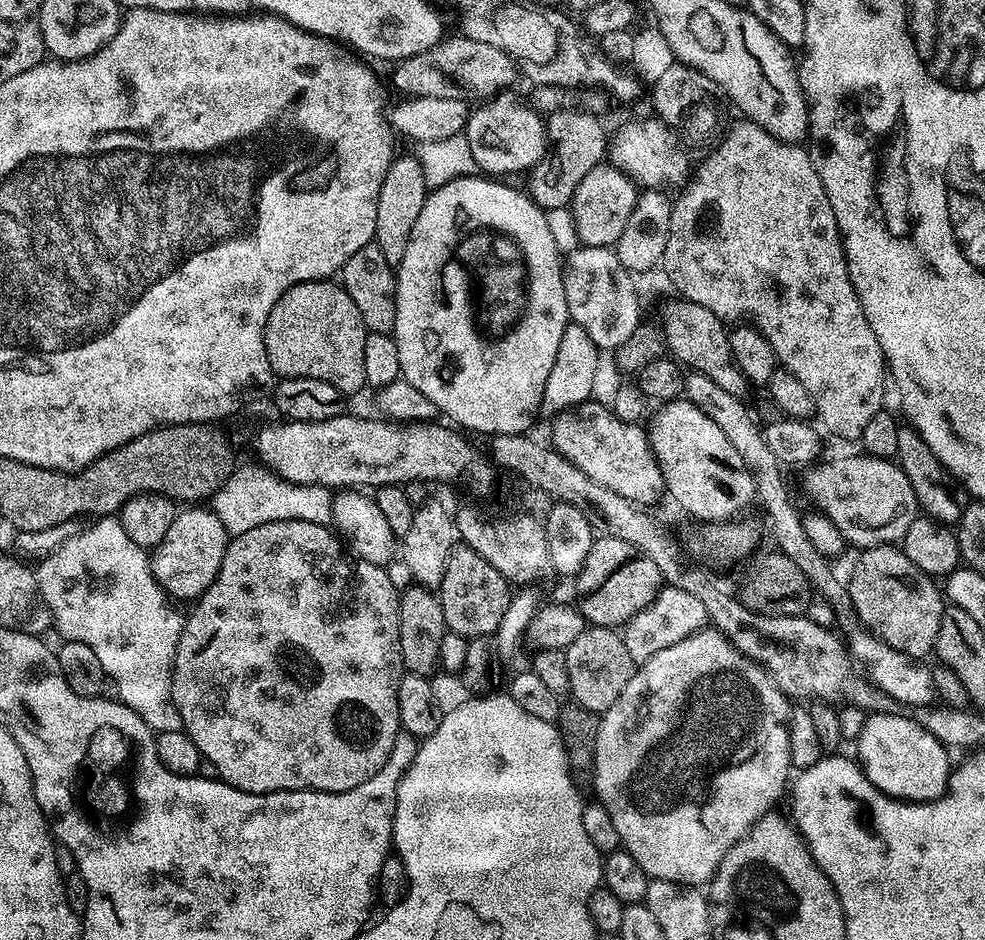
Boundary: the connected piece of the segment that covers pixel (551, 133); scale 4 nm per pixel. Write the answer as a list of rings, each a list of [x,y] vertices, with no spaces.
[[[580,108],[558,109],[552,117],[547,117],[546,127],[549,141],[554,143],[546,158],[531,169],[526,191],[539,208],[567,208],[574,198],[574,190],[578,190],[578,182],[605,159],[610,136],[604,133],[604,124],[594,113],[583,112]]]

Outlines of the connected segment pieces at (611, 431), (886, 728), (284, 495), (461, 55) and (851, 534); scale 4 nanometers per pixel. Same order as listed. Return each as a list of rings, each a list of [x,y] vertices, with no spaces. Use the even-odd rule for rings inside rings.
[[[583,403],[567,412],[558,413],[550,424],[552,426],[551,446],[572,462],[574,466],[582,470],[584,474],[588,474],[594,482],[614,490],[615,493],[620,494],[630,502],[641,506],[653,506],[652,504],[658,503],[660,499],[665,499],[664,478],[660,463],[656,460],[649,433],[645,429],[643,432],[643,427],[639,423],[626,424],[620,421],[607,403],[594,403]]]
[[[871,713],[854,741],[854,747],[866,778],[870,778],[873,786],[887,796],[905,802],[927,802],[939,799],[948,790],[949,749],[934,734],[930,734],[929,730],[924,730],[912,716]]]
[[[263,466],[255,467],[237,467],[210,501],[212,511],[218,514],[229,537],[246,534],[246,530],[254,530],[254,526],[266,526],[266,522],[301,520],[325,526],[333,523],[333,489],[317,484],[291,484]]]
[[[463,34],[445,38],[422,54],[395,61],[392,84],[401,97],[454,98],[467,102],[483,102],[498,92],[511,89],[516,80],[517,61],[511,60],[498,46],[478,42]]]
[[[859,454],[838,460],[834,464],[826,464],[808,476],[808,492],[817,509],[842,530],[845,541],[849,545],[857,544],[857,549],[872,548],[876,544],[890,544],[903,541],[910,524],[918,517],[918,505],[914,498],[914,486],[910,486],[910,478],[892,460],[883,460],[877,456]]]

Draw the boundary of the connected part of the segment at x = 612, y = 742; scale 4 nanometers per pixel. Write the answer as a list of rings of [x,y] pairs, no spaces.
[[[705,626],[700,631],[690,634],[690,638],[682,638],[682,642],[674,642],[674,646],[666,646],[666,650],[662,650],[659,654],[654,654],[654,658],[650,658],[645,664],[637,667],[635,674],[630,678],[630,682],[626,682],[626,690],[622,690],[622,694],[618,694],[618,702],[614,702],[614,706],[610,706],[599,717],[598,727],[596,729],[596,758],[594,761],[594,777],[596,776],[596,796],[595,799],[602,806],[606,806],[606,811],[610,814],[610,818],[614,821],[614,827],[618,830],[618,838],[620,839],[620,848],[628,852],[634,858],[634,862],[638,862],[638,866],[642,866],[642,870],[646,870],[649,878],[654,880],[665,880],[666,882],[674,882],[675,884],[687,884],[689,886],[704,886],[715,876],[720,863],[729,850],[743,838],[746,833],[759,823],[764,816],[769,815],[773,811],[772,808],[780,800],[780,795],[785,795],[786,789],[790,784],[790,775],[793,771],[792,759],[790,758],[790,738],[788,737],[788,726],[790,720],[789,697],[785,696],[783,690],[774,682],[774,678],[765,670],[763,665],[757,660],[752,660],[749,656],[744,656],[739,652],[721,632],[717,632],[711,626]]]

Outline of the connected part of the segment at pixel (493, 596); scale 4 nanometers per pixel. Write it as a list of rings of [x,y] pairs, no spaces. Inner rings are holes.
[[[460,542],[450,550],[450,558],[446,558],[446,574],[442,574],[438,595],[447,631],[465,638],[491,637],[502,622],[502,614],[506,614],[510,585],[482,554],[474,554],[474,550]]]

